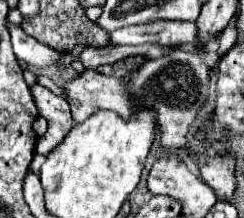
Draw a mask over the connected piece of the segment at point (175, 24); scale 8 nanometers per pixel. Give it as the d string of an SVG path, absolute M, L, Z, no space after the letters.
M153 21L145 25L131 25L109 33L113 45L143 45L143 43L159 43L159 45L187 45L197 47L197 27L189 21Z

